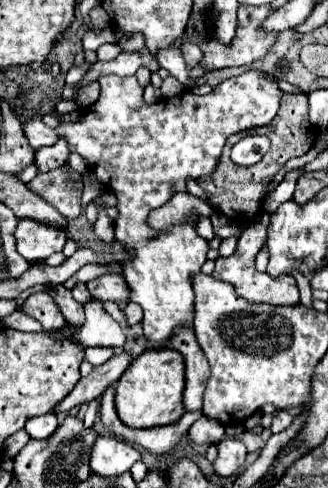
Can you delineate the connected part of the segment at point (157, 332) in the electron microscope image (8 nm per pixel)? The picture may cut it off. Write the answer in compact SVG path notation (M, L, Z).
M246 70L240 76L228 78L206 96L194 96L190 90L184 90L176 98L160 100L152 106L144 104L144 88L136 76L116 78L116 74L108 74L100 78L100 84L100 98L76 124L64 122L58 128L48 128L42 118L36 118L24 124L24 134L34 150L50 146L58 136L64 136L70 150L84 156L96 178L116 192L120 214L114 232L128 250L134 250L124 262L124 278L132 290L130 300L144 310L144 336L154 348L164 348L176 328L192 328L196 298L192 278L206 262L208 242L194 230L198 216L192 216L182 226L172 226L168 230L170 236L166 236L146 224L148 212L172 198L172 184L180 192L186 190L184 180L188 176L200 178L214 172L230 134L272 122L284 92L262 70Z

